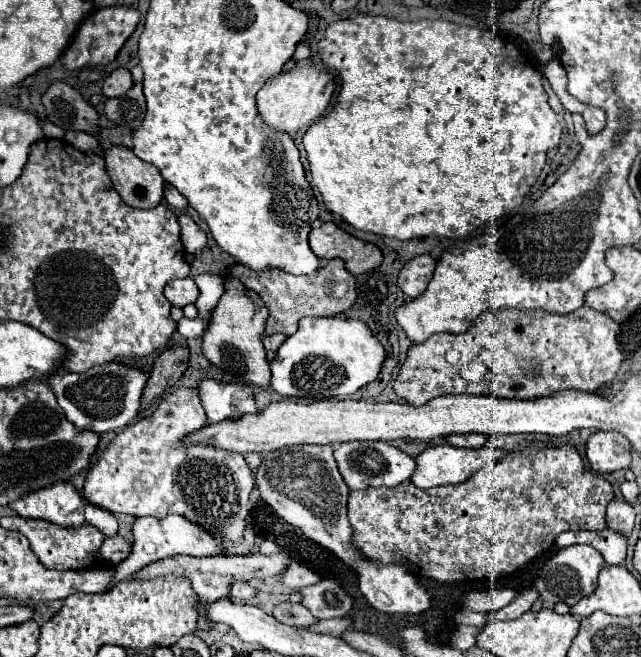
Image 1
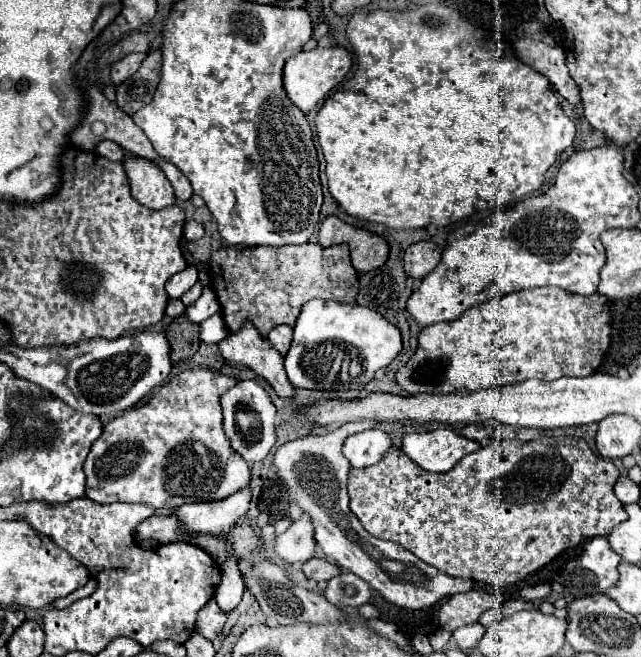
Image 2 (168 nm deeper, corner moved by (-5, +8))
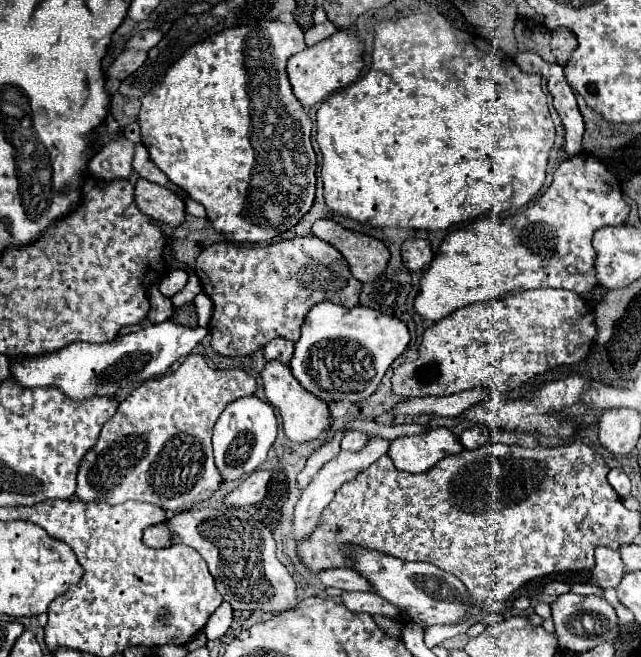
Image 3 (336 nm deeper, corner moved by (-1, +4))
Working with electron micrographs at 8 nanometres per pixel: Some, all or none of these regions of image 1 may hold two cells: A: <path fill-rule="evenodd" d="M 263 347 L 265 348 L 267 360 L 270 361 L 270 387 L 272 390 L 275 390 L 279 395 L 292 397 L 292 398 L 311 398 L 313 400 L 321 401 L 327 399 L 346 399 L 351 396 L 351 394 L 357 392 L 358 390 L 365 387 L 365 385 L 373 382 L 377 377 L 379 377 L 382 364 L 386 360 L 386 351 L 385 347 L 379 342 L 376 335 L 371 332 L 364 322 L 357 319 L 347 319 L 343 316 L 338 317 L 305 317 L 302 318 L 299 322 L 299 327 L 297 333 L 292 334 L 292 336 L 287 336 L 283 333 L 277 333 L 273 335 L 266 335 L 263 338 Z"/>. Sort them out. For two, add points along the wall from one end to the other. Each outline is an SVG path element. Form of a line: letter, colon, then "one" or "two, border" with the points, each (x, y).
A: two, border (288, 336), (276, 349), (274, 358), (270, 361)

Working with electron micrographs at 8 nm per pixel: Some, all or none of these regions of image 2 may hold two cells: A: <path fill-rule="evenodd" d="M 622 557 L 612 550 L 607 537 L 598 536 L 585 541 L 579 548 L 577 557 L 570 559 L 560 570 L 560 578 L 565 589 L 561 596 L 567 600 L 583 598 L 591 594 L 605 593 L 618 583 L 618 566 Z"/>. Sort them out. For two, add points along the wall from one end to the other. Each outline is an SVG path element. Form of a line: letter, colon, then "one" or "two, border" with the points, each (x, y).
A: one

